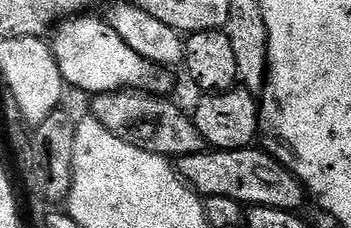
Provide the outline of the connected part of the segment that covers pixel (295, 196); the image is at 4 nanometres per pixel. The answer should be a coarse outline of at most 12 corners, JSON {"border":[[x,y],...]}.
{"border":[[260,146],[179,157],[201,197],[300,212],[304,183]]}

